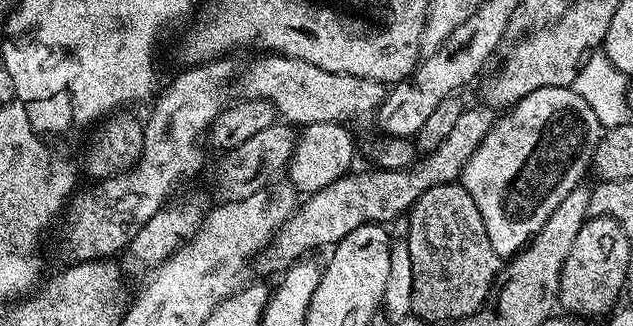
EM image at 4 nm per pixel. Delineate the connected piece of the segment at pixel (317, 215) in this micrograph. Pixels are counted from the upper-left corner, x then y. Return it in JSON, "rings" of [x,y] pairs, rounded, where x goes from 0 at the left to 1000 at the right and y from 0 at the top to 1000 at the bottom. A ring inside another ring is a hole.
{"rings":[[[757,322],[757,328],[742,328],[738,325],[728,347],[727,362],[724,362],[720,383],[716,387],[716,399],[712,408],[712,417],[708,420],[705,433],[697,436],[695,451],[689,457],[687,466],[682,466],[679,472],[668,472],[665,485],[662,485],[659,494],[648,503],[646,512],[632,521],[632,525],[613,525],[608,518],[589,518],[591,525],[566,525],[561,521],[558,531],[550,531],[543,543],[537,543],[531,555],[524,555],[524,567],[518,567],[512,580],[506,580],[498,598],[488,601],[482,613],[483,626],[472,632],[469,644],[466,644],[464,656],[460,660],[457,678],[447,690],[447,696],[439,699],[438,709],[433,715],[431,733],[427,736],[425,745],[420,748],[419,758],[414,761],[412,770],[408,773],[404,785],[404,810],[408,807],[408,831],[411,840],[409,847],[414,850],[423,850],[417,844],[433,844],[438,837],[447,837],[453,831],[460,816],[463,816],[466,807],[472,804],[479,788],[483,788],[483,779],[488,776],[488,770],[496,770],[501,764],[501,758],[509,758],[513,752],[513,745],[521,745],[520,752],[532,752],[534,742],[542,733],[543,724],[547,724],[550,715],[556,715],[556,702],[569,702],[569,690],[575,690],[577,684],[603,684],[605,678],[611,678],[610,672],[622,672],[627,666],[627,660],[640,663],[643,650],[652,638],[654,626],[659,623],[660,607],[670,595],[671,586],[676,580],[682,580],[689,567],[701,567],[703,561],[712,558],[714,537],[711,537],[711,525],[717,525],[717,531],[728,531],[735,518],[735,512],[739,506],[739,494],[746,482],[746,469],[752,469],[752,457],[758,445],[758,433],[765,433],[765,420],[769,414],[771,405],[774,405],[774,393],[780,387],[784,374],[784,340],[779,328],[771,328],[766,322]]]}

